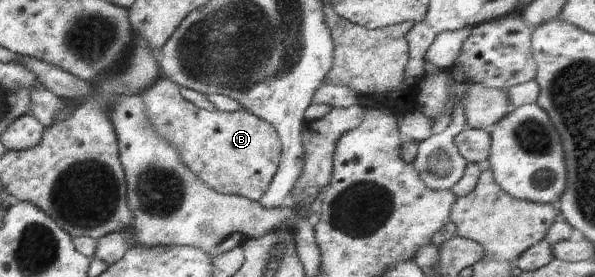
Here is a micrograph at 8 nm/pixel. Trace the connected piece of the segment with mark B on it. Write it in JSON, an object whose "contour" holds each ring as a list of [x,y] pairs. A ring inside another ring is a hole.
{"contour":[[[166,76],[140,94],[146,102],[153,127],[178,151],[181,163],[206,186],[225,195],[238,195],[259,201],[272,182],[281,155],[276,129],[246,109],[222,112],[194,106],[182,98],[181,86]]]}

